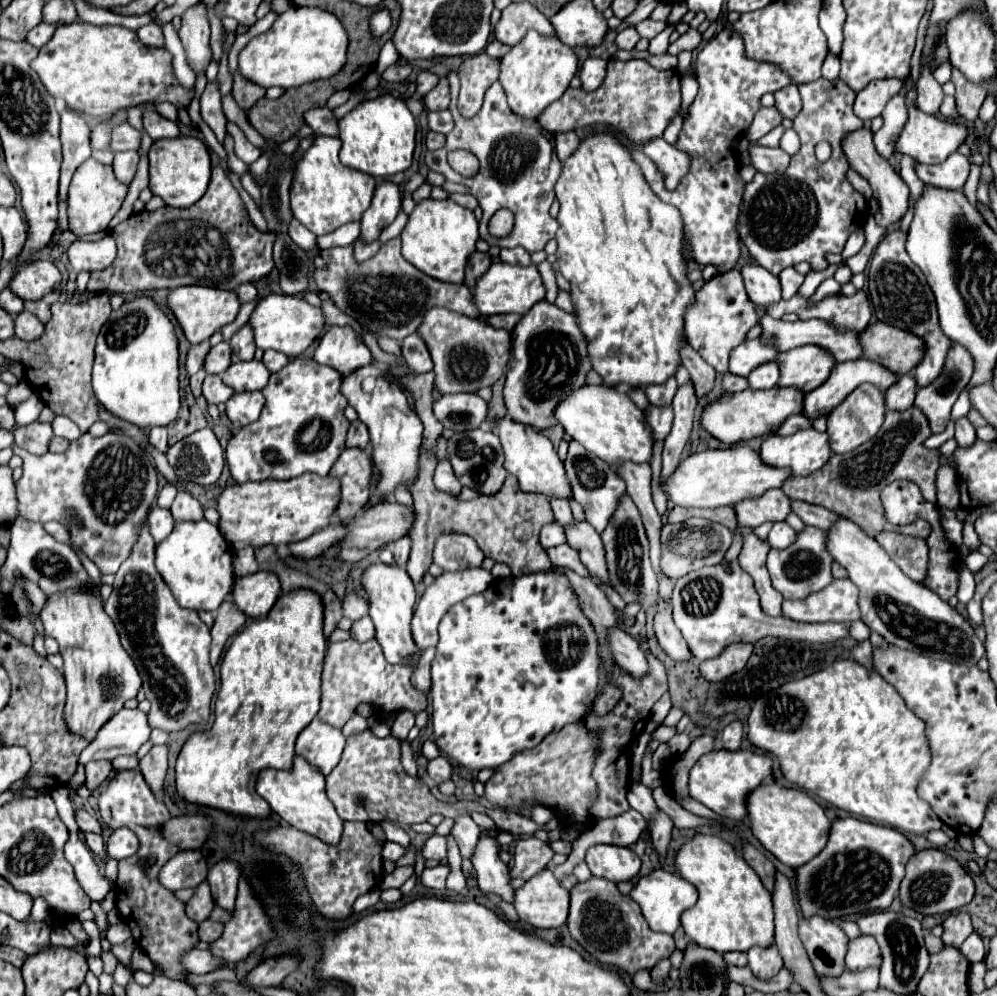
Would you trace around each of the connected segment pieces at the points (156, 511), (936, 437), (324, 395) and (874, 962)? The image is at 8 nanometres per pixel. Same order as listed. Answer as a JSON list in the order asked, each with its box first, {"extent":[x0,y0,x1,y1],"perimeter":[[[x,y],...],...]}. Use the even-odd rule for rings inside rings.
[{"extent":[148,506,174,544],"perimeter":[[[154,506],[150,510],[150,514],[148,514],[148,528],[150,528],[150,534],[152,534],[156,544],[160,540],[164,540],[172,532],[172,528],[174,528],[174,520],[172,520],[170,510]]]},{"extent":[924,422,955,449],"perimeter":[[[949,422],[944,432],[931,435],[925,442],[924,446],[929,449],[939,448],[946,440],[953,438],[955,433],[954,422]]]},{"extent":[226,358,350,482],"perimeter":[[[296,358],[282,370],[274,372],[262,390],[262,394],[266,396],[266,406],[260,420],[240,428],[240,432],[228,440],[226,462],[230,468],[230,476],[236,482],[258,482],[266,478],[288,480],[304,472],[326,476],[344,450],[346,430],[350,426],[350,422],[344,418],[344,408],[348,406],[348,402],[340,394],[340,380],[342,376],[338,374],[338,370],[332,370],[330,366],[320,366],[316,364],[316,360],[310,358]]]},{"extent":[846,934,882,970],"perimeter":[[[862,934],[848,942],[848,954],[846,954],[848,970],[864,970],[868,966],[880,966],[880,962],[882,962],[880,948],[872,936]]]}]

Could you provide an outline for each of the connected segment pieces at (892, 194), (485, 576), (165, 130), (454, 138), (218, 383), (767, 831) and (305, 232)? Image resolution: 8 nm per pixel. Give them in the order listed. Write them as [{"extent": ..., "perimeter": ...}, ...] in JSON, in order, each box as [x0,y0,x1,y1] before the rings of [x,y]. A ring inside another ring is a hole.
[{"extent":[842,128,908,226],"perimeter":[[[860,128],[860,130],[854,130],[852,134],[846,134],[842,138],[842,150],[844,150],[844,156],[848,158],[848,164],[852,170],[856,170],[862,178],[866,178],[872,186],[872,194],[874,198],[878,200],[878,212],[874,214],[874,220],[878,226],[890,226],[894,222],[898,222],[906,208],[908,208],[908,186],[902,182],[902,178],[894,172],[894,168],[878,156],[876,148],[874,148],[874,142],[872,142],[872,132],[866,130],[866,128]]]},{"extent":[412,568,492,650],"perimeter":[[[470,568],[470,570],[460,570],[460,572],[444,572],[442,576],[438,576],[434,580],[434,584],[430,584],[426,588],[426,592],[422,594],[416,610],[414,610],[414,618],[412,618],[412,638],[416,642],[416,646],[420,650],[436,646],[438,644],[438,622],[442,620],[442,616],[458,602],[462,602],[464,598],[472,596],[472,594],[480,594],[484,592],[492,582],[492,574],[486,572],[484,568]]]},{"extent":[144,110,180,140],"perimeter":[[[144,110],[144,130],[152,140],[160,138],[178,138],[180,128],[176,122],[160,116],[156,110]]]},{"extent":[426,72,562,252],"perimeter":[[[448,72],[446,78],[450,80],[450,88],[452,88],[452,106],[448,110],[454,116],[456,128],[446,136],[444,148],[426,154],[428,168],[434,172],[440,172],[450,182],[466,184],[472,190],[472,196],[476,196],[476,200],[480,202],[480,208],[484,210],[484,216],[480,220],[480,236],[490,246],[494,244],[500,248],[522,246],[528,252],[542,250],[544,244],[550,238],[554,238],[558,230],[558,220],[550,216],[550,206],[554,202],[554,184],[562,174],[562,164],[554,152],[554,136],[544,132],[536,120],[526,120],[516,116],[510,110],[504,88],[498,82],[494,82],[486,90],[480,112],[474,118],[464,118],[456,106],[458,92],[460,92],[460,78],[456,72]],[[458,148],[470,150],[472,154],[478,156],[480,172],[476,176],[464,178],[452,172],[452,168],[448,166],[446,154]],[[500,208],[508,208],[514,214],[514,228],[504,238],[496,238],[488,232],[488,220]]]},{"extent":[202,376,234,404],"perimeter":[[[206,376],[204,384],[202,384],[202,396],[210,402],[210,404],[224,404],[228,402],[228,398],[234,394],[234,390],[230,390],[220,376]]]},{"extent":[746,784,832,870],"perimeter":[[[762,784],[748,796],[746,806],[754,836],[782,864],[796,870],[810,862],[826,846],[832,822],[826,816],[824,808],[818,802],[814,802],[804,790],[784,788],[780,784]]]},{"extent":[290,220,318,250],"perimeter":[[[292,220],[292,226],[290,226],[290,236],[294,242],[298,242],[304,250],[314,250],[318,246],[316,242],[316,234],[312,234],[304,224],[300,224],[298,220]]]}]

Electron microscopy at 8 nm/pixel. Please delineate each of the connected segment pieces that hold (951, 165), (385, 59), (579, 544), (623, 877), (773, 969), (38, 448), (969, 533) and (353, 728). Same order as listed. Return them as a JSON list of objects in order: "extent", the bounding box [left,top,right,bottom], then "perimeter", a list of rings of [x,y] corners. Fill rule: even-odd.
[{"extent":[916,154,970,190],"perimeter":[[[950,154],[940,164],[916,164],[916,176],[926,186],[936,186],[942,190],[960,190],[968,178],[970,160],[962,154]]]},{"extent":[376,40,400,75],"perimeter":[[[388,40],[382,47],[376,65],[376,71],[382,75],[384,70],[399,59],[400,55],[392,40]]]},{"extent":[566,520,608,584],"perimeter":[[[574,520],[572,526],[568,526],[566,538],[568,544],[578,550],[580,560],[588,566],[592,576],[598,576],[608,584],[608,574],[606,574],[606,562],[604,562],[604,546],[600,540],[600,534],[584,520]]]},{"extent":[586,844,642,882],"perimeter":[[[596,844],[586,852],[586,864],[590,872],[598,878],[608,878],[610,882],[632,880],[642,866],[642,860],[636,852],[612,844]]]},{"extent":[748,946,784,980],"perimeter":[[[776,946],[748,950],[748,968],[760,980],[774,978],[782,966],[784,966],[784,962],[782,962]]]},{"extent":[14,422,52,454],"perimeter":[[[34,422],[30,426],[16,426],[14,430],[14,442],[16,446],[28,450],[30,454],[46,454],[48,452],[48,442],[52,440],[52,426]]]},{"extent":[964,524,980,552],"perimeter":[[[964,524],[964,546],[968,548],[968,552],[978,552],[978,548],[980,548],[980,540],[978,540],[972,524]]]},{"extent":[342,714,368,736],"perimeter":[[[356,714],[354,718],[350,718],[350,720],[346,722],[346,726],[344,726],[342,730],[344,730],[344,736],[350,736],[350,734],[360,732],[360,730],[364,730],[364,728],[368,728],[368,726],[366,726],[366,718],[364,718],[362,714]]]}]

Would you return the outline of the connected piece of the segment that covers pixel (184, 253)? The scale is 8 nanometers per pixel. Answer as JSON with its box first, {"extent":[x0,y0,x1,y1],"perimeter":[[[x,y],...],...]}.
{"extent":[88,164,274,294],"perimeter":[[[218,164],[212,170],[212,182],[206,194],[188,208],[170,208],[162,206],[154,212],[142,210],[132,214],[128,220],[118,224],[112,230],[112,238],[118,244],[116,260],[100,272],[90,274],[88,292],[90,294],[142,294],[146,290],[160,290],[160,288],[178,288],[178,286],[208,286],[208,288],[222,288],[222,290],[238,290],[242,284],[256,284],[272,272],[272,240],[274,234],[266,234],[254,226],[248,216],[248,210],[226,176],[226,170]]]}

